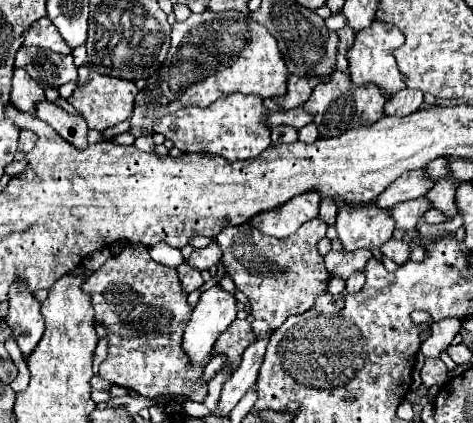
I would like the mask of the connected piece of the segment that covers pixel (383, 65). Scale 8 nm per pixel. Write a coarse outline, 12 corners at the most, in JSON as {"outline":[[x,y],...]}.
{"outline":[[385,23],[355,35],[347,53],[355,87],[405,89],[393,51],[403,33]]}

